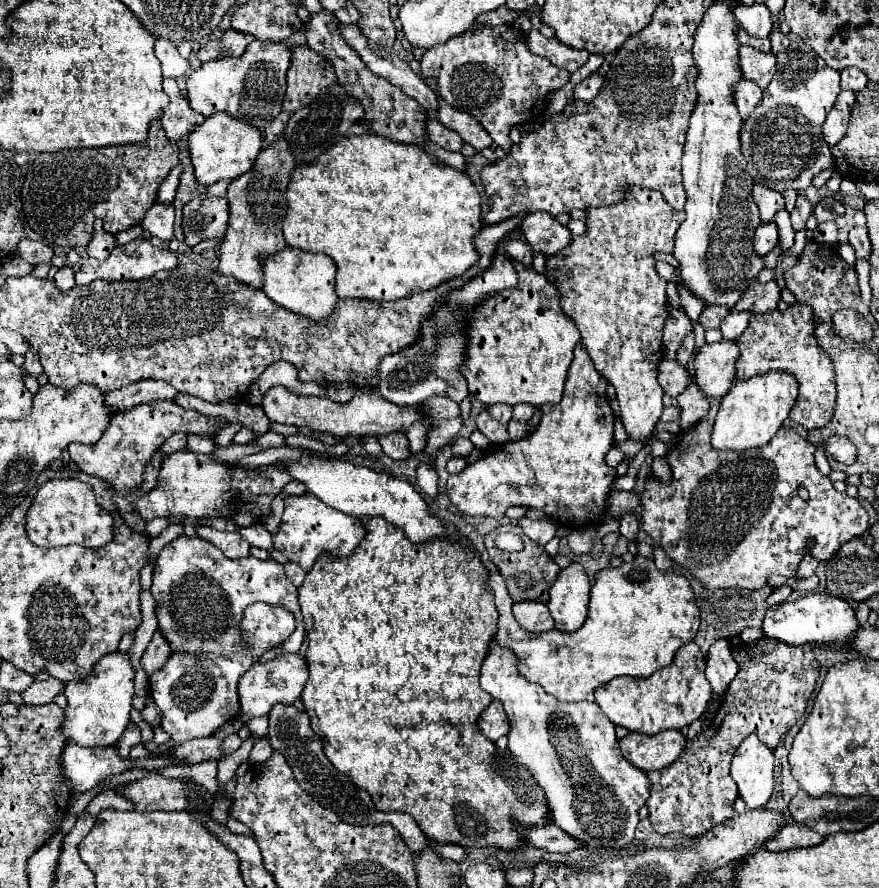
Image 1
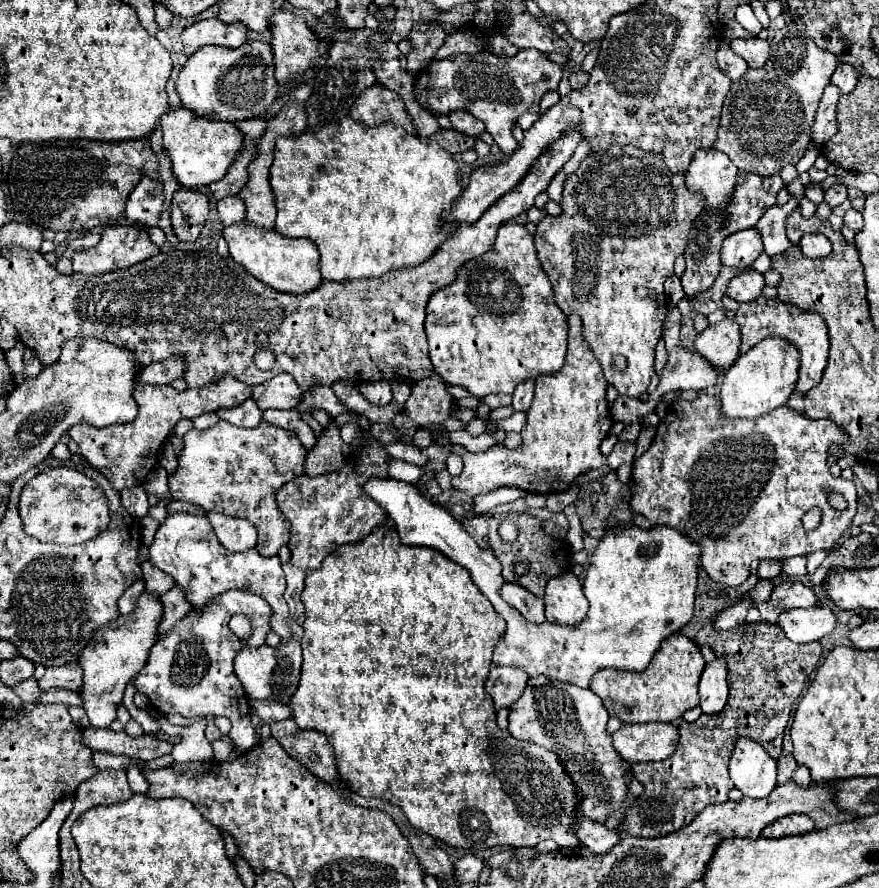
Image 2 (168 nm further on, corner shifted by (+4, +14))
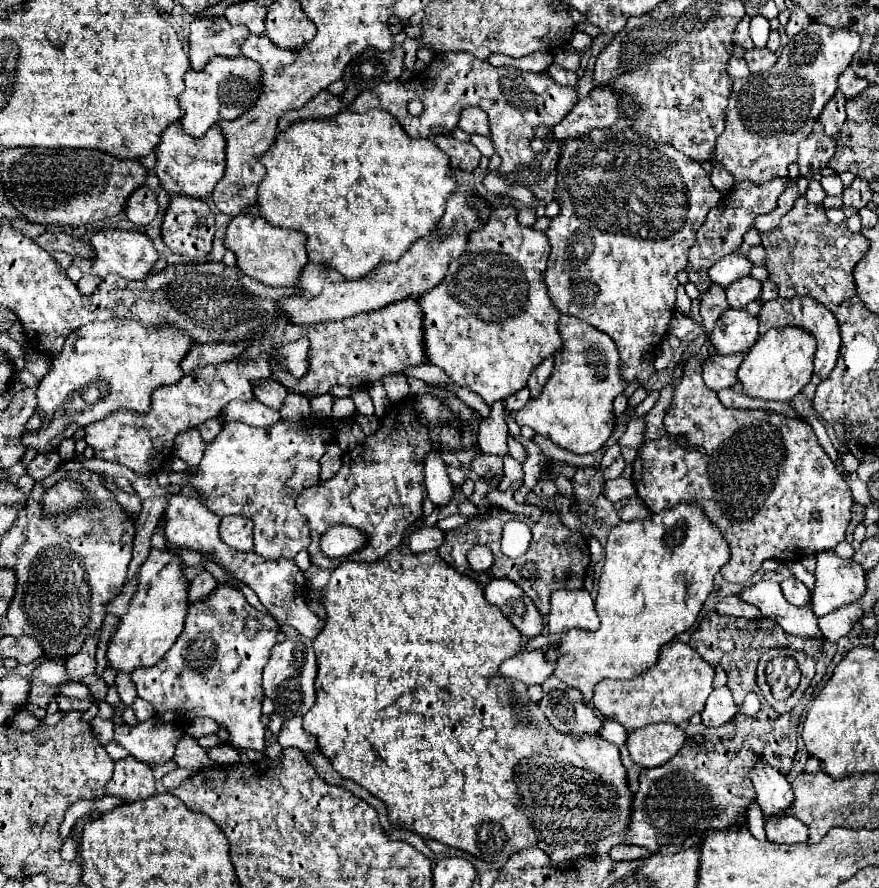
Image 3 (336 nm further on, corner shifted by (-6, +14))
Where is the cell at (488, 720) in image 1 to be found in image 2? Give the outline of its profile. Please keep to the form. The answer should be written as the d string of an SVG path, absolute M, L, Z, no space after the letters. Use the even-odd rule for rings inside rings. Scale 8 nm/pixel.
M493 667L485 681L485 689L493 697L495 711L511 705L525 689L527 679L527 673L517 671L515 667Z

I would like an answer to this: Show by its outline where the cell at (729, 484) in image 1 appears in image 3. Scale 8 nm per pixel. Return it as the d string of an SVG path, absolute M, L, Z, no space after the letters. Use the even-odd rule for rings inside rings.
M691 355L683 363L683 377L677 379L673 401L663 417L667 435L657 441L645 441L637 451L631 479L639 499L651 513L659 513L681 501L699 505L717 523L731 547L733 555L721 567L721 575L731 583L747 583L765 559L801 561L807 555L835 549L837 543L845 541L853 497L847 481L837 473L833 461L819 445L811 425L805 419L791 419L763 409L727 409L717 393L703 383L701 367L705 361L707 357L703 355ZM679 437L685 437L691 449L681 447L677 443ZM815 511L819 519L813 517Z

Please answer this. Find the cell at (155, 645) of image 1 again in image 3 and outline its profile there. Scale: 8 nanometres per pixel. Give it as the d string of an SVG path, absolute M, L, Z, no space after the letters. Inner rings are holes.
M209 571L199 573L189 585L189 601L197 601L197 599L205 597L207 593L211 593L215 589L215 585L217 585L217 581Z

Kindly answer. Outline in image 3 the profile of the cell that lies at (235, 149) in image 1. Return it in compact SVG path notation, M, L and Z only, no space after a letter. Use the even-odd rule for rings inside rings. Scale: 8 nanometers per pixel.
M173 123L161 133L155 157L155 175L167 193L205 199L213 193L217 181L225 171L225 137L217 125L207 129L207 133L199 139L187 137L181 129L181 123Z

